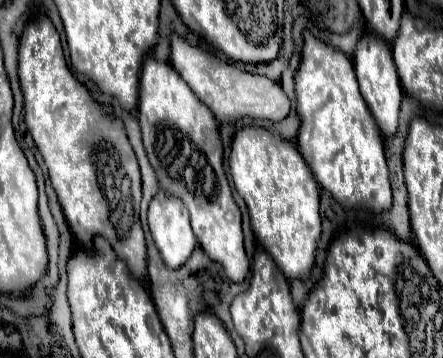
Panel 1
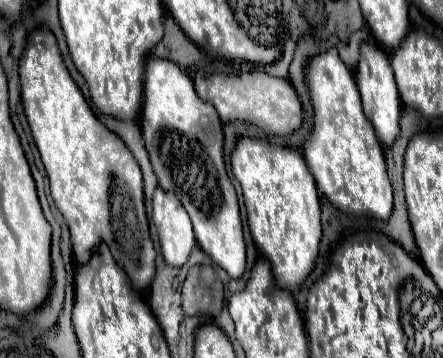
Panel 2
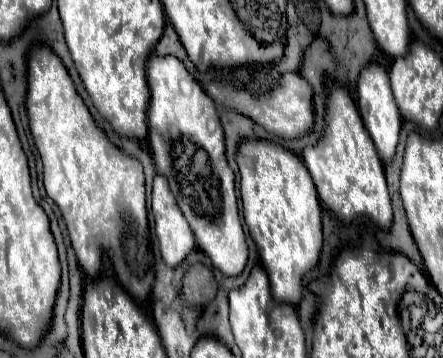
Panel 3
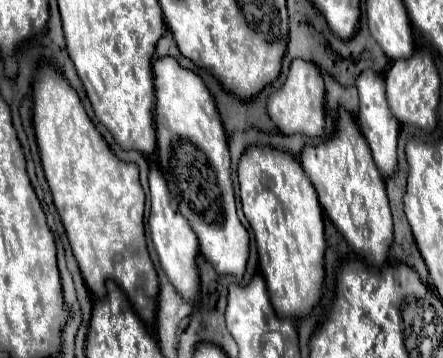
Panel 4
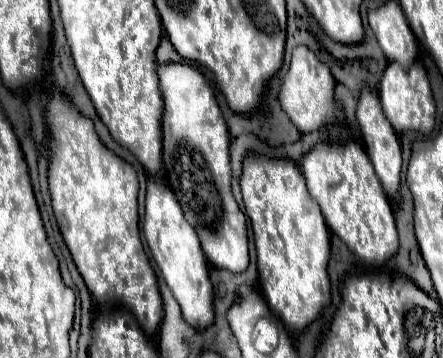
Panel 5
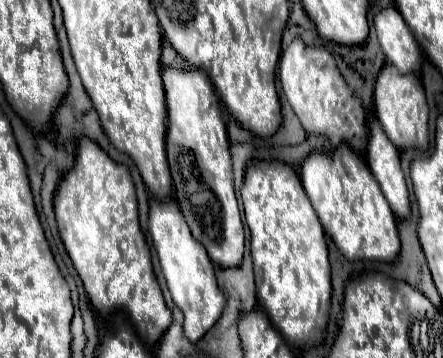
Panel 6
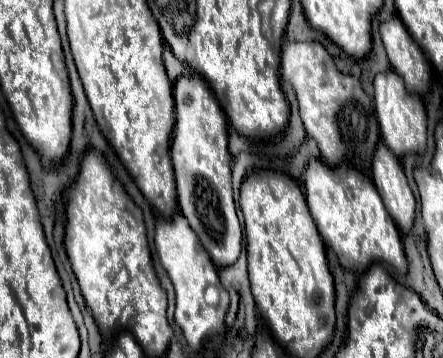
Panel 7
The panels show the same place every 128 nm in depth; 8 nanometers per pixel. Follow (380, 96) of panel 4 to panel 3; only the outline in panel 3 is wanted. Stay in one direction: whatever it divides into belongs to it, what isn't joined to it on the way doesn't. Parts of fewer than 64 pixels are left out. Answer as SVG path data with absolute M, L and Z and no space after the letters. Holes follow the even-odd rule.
M380 64L366 66L358 78L358 110L360 110L362 122L368 130L368 134L374 140L374 146L376 146L380 160L384 164L392 162L394 152L396 152L396 144L398 144L398 136L400 136L402 118L400 118L400 112L396 108L392 90L388 88L388 72Z

